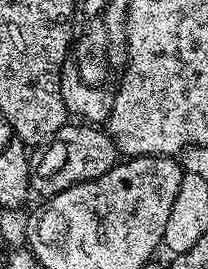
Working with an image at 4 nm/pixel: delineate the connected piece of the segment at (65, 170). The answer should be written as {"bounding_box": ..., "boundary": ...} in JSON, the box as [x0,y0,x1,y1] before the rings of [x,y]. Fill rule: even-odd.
{"bounding_box":[31,122,121,198],"boundary":[[[68,122],[62,130],[51,137],[46,144],[38,149],[39,157],[34,157],[31,166],[31,188],[39,191],[43,198],[61,194],[61,190],[69,190],[81,182],[89,182],[101,178],[101,174],[109,174],[115,164],[120,163],[121,153],[113,138],[102,127],[92,126],[84,122]]]}

